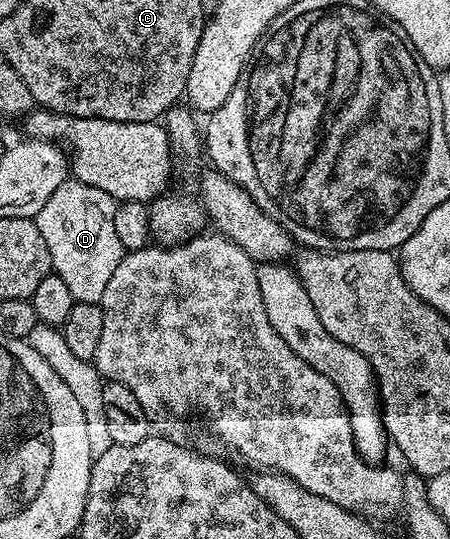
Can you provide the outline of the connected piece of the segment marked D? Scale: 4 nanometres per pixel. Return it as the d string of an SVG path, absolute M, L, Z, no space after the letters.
M71 178L52 193L34 218L47 243L54 273L70 289L76 302L100 303L112 273L124 258L125 251L115 231L116 207L116 199L103 189Z

